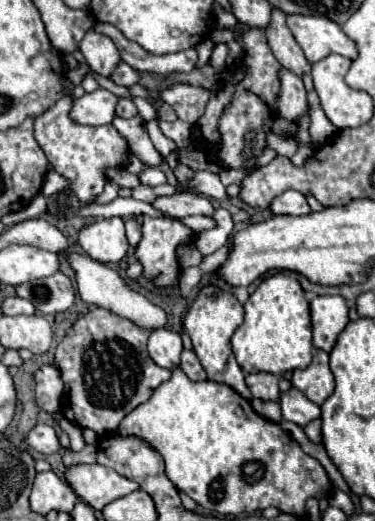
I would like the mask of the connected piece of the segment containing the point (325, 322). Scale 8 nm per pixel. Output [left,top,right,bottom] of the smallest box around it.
[311,295,349,351]

